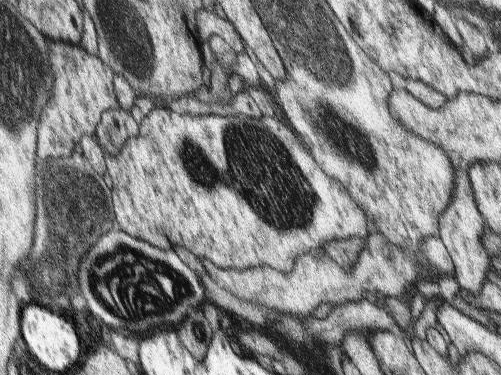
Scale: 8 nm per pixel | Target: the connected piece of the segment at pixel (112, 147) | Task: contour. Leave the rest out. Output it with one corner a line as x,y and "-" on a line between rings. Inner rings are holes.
111,108
103,112
97,138
109,154
117,156
119,150
127,144
127,140
137,136
139,136
139,124
129,111
123,108

